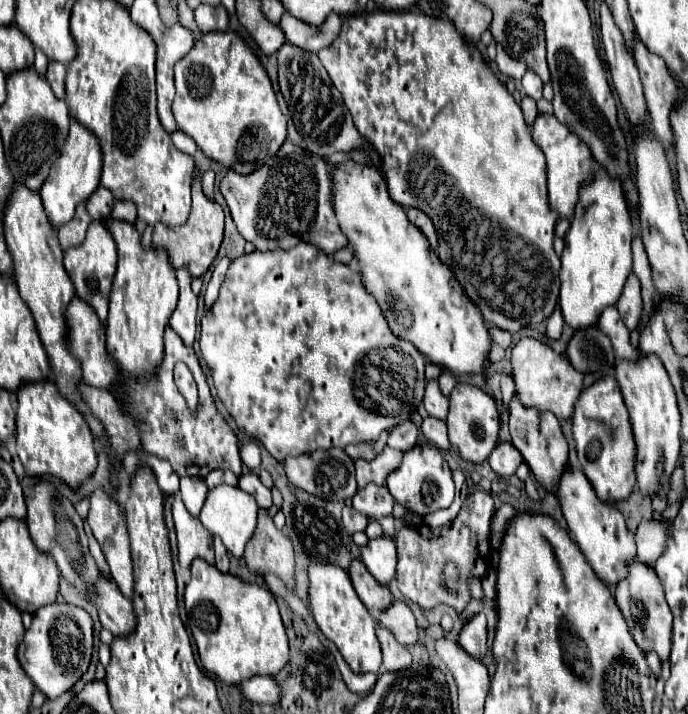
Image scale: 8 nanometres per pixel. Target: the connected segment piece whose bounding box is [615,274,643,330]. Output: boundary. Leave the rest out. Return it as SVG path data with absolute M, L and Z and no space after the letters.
M635 274L629 276L627 284L625 284L625 292L623 298L615 304L617 310L621 312L621 318L625 322L625 326L629 330L635 330L641 318L641 310L643 310L643 302L641 302L641 284L639 278Z

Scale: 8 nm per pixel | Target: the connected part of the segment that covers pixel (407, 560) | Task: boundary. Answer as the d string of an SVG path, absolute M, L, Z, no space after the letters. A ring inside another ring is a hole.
M473 492L463 502L461 512L457 518L441 528L429 528L429 526L415 526L415 528L403 528L397 536L397 582L401 594L419 604L421 608L435 608L437 604L453 606L455 610L463 612L467 602L471 600L467 578L469 576L481 576L489 566L489 524L493 514L493 498L489 492ZM453 560L459 578L457 578L457 592L449 592L441 586L441 568Z

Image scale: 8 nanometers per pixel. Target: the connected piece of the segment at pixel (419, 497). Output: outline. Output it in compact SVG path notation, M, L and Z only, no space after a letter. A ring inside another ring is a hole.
M417 444L409 452L405 452L401 468L397 468L397 472L393 472L389 476L387 488L397 504L401 504L407 512L413 512L419 516L449 508L453 504L453 496L455 496L451 468L443 460L441 452L431 444Z

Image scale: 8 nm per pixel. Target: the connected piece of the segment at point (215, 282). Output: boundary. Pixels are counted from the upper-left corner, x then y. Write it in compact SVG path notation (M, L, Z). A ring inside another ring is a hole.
M223 258L223 260L215 266L213 276L211 276L211 280L209 280L209 284L207 284L207 290L205 290L205 306L207 306L207 308L211 308L213 302L217 300L217 294L219 294L219 288L221 288L221 284L223 284L223 280L225 280L225 274L227 274L229 264L231 264L231 260L229 260L229 258Z

